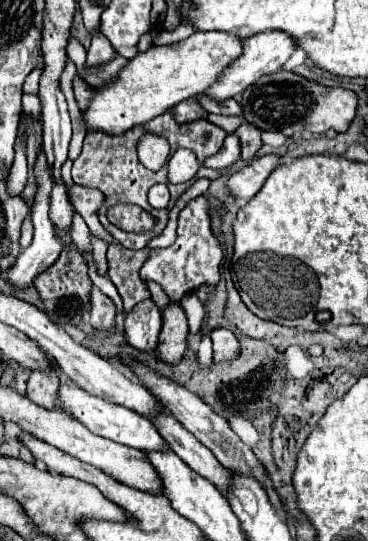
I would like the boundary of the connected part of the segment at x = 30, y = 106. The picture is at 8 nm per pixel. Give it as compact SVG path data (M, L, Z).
M24 95L22 97L22 109L26 111L26 115L32 119L32 121L38 121L40 123L40 115L42 115L42 105L40 105L40 99L38 97L28 97Z

